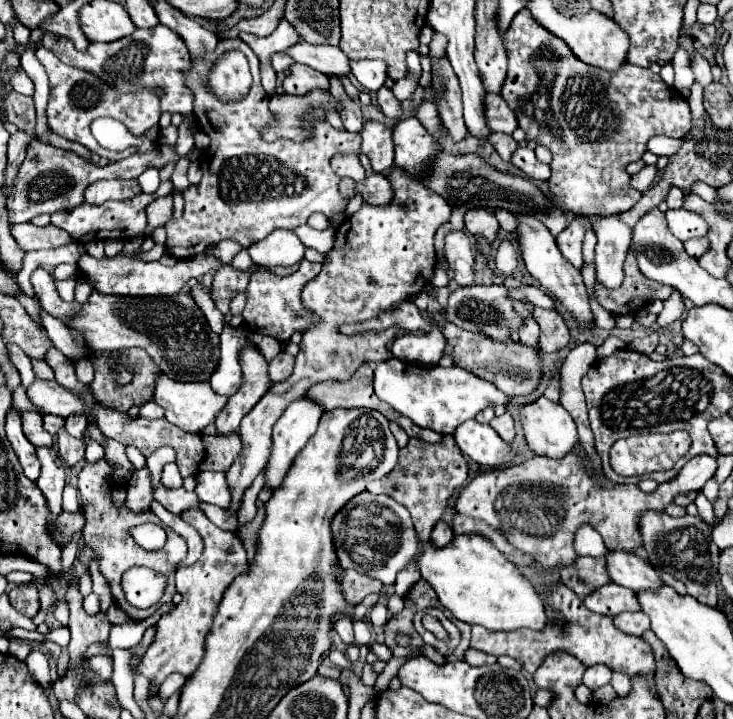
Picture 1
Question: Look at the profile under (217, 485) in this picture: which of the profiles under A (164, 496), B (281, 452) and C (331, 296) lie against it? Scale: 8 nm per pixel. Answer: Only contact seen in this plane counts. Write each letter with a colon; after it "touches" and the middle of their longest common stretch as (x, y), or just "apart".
A: touches (197, 495)
B: apart
C: touches (228, 490)

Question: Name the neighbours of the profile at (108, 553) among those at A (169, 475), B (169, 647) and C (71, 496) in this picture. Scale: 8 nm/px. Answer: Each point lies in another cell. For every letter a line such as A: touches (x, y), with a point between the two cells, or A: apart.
A: apart
B: touches (174, 579)
C: touches (78, 496)

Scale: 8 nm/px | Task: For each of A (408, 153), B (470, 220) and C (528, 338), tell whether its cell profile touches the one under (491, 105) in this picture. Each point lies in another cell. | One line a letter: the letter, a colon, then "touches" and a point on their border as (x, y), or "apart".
A: apart
B: apart
C: apart

